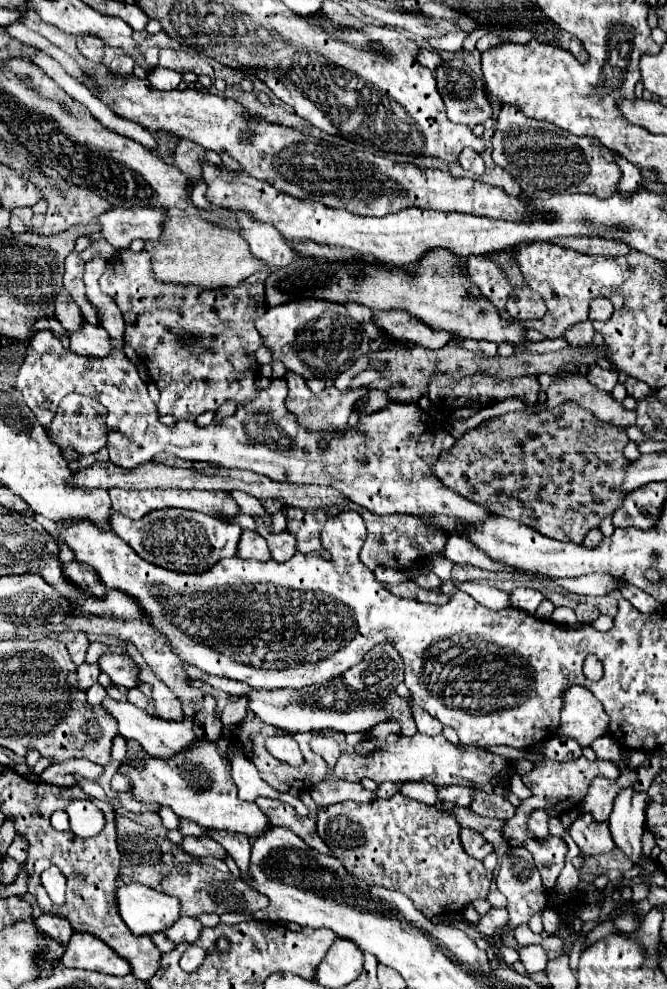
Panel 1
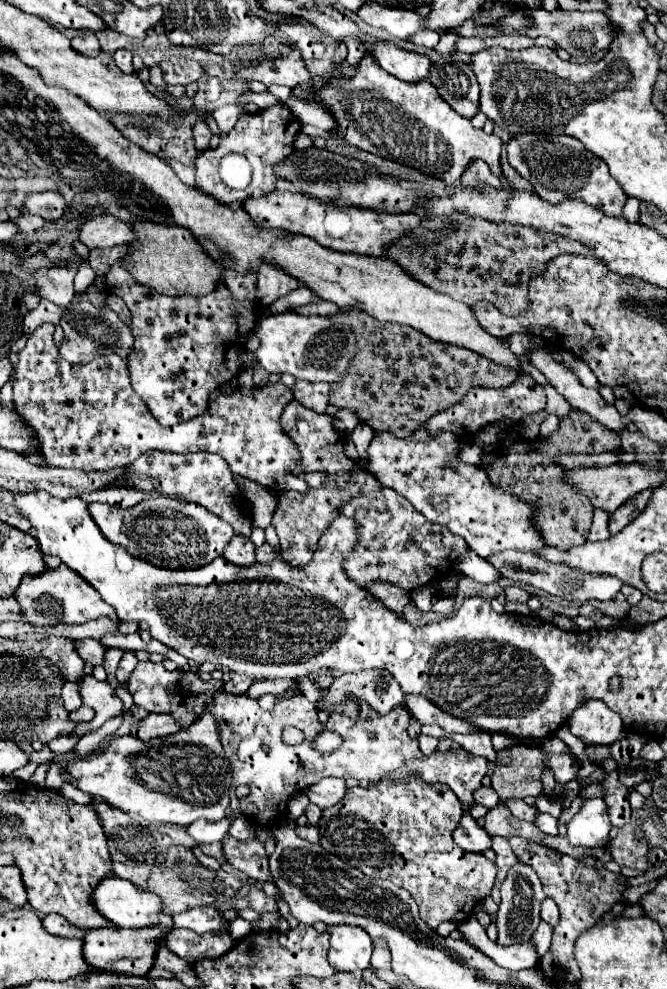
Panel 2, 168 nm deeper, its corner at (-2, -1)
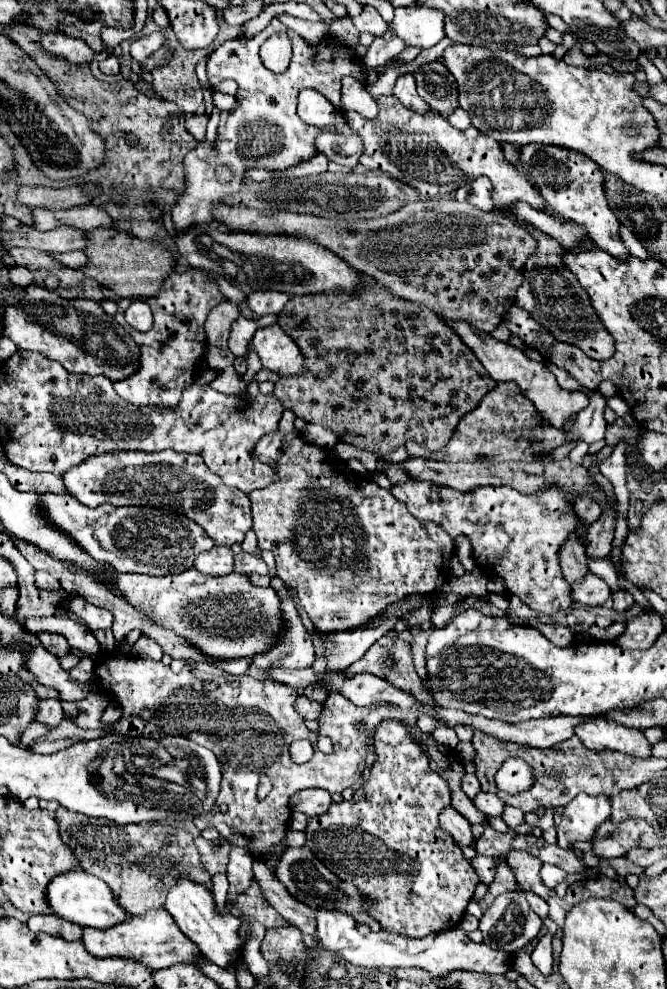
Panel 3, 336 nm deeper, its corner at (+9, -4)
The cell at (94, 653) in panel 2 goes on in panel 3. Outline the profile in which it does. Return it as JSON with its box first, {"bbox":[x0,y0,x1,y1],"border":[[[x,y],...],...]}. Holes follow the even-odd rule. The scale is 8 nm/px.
{"bbox":[37,632,71,656],"border":[[[41,632],[41,634],[37,634],[37,636],[39,636],[41,644],[45,644],[45,648],[49,648],[49,652],[53,652],[55,656],[65,656],[65,654],[69,654],[69,650],[71,650],[71,646],[67,644],[65,636],[61,636],[61,634]]]}

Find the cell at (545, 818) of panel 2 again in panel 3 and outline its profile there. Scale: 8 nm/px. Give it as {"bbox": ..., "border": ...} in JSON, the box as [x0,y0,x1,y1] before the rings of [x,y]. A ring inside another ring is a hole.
{"bbox":[501,806,523,830],"border":[[[505,806],[503,808],[503,812],[501,812],[501,818],[503,818],[503,822],[513,830],[513,828],[517,828],[519,824],[523,824],[523,812],[519,810],[519,808],[513,808],[513,806]]]}

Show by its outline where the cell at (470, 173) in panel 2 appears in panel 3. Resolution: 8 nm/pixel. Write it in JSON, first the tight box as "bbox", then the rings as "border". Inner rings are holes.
{"bbox":[455,176,493,212],"border":[[[485,176],[473,180],[473,184],[461,186],[455,194],[455,200],[467,202],[477,206],[483,212],[493,212],[493,200],[491,200],[491,184],[485,180]]]}

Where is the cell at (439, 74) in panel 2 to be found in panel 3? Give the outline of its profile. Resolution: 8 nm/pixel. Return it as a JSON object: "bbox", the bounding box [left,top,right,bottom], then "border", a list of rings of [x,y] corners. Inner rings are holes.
{"bbox":[415,62,459,116],"border":[[[429,62],[415,70],[415,84],[417,92],[423,100],[431,104],[435,112],[441,116],[451,114],[459,102],[457,102],[457,84],[451,76],[451,72],[441,62]]]}

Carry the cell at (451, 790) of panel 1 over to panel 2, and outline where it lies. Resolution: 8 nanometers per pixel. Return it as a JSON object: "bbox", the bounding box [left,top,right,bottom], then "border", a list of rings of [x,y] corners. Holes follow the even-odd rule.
{"bbox":[474,787,500,809],"border":[[[480,787],[480,789],[474,791],[474,803],[478,803],[478,805],[484,805],[484,807],[490,809],[498,801],[500,799],[498,799],[498,795],[496,795],[496,791],[492,787]]]}

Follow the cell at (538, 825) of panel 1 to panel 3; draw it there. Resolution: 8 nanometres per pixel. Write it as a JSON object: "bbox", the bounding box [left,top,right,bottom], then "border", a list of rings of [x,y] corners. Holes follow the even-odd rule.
{"bbox":[473,792,505,816],"border":[[[479,792],[473,798],[473,804],[487,816],[501,816],[501,812],[505,808],[503,800],[497,794],[489,794],[489,792]]]}

